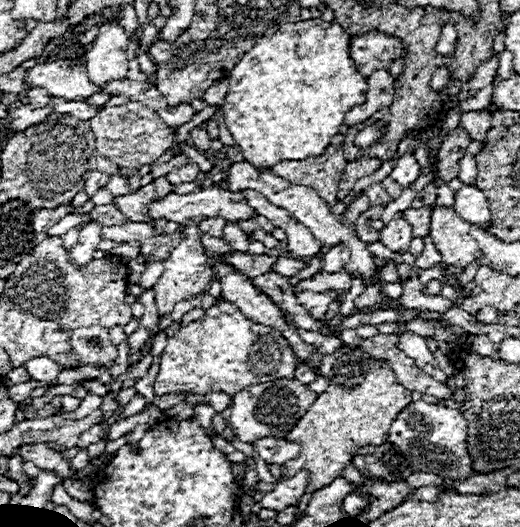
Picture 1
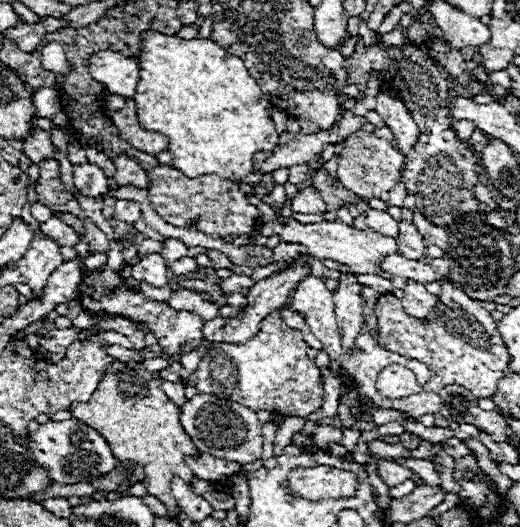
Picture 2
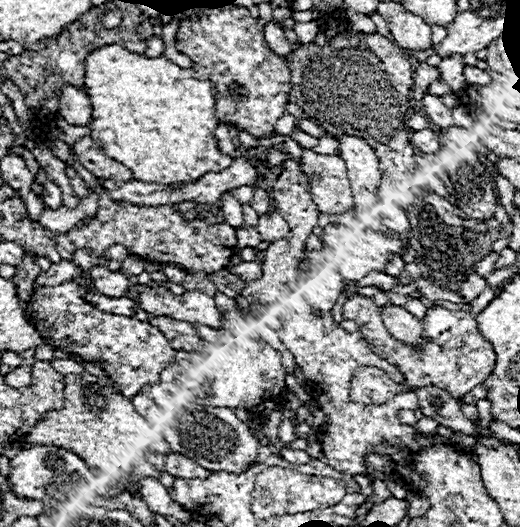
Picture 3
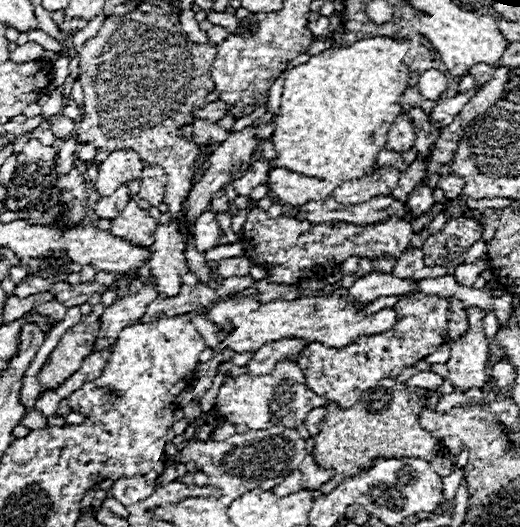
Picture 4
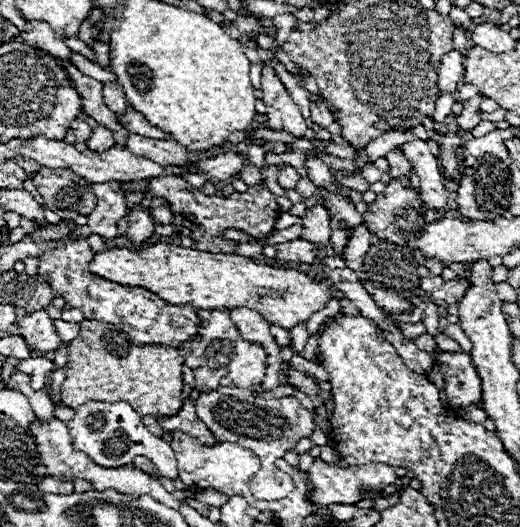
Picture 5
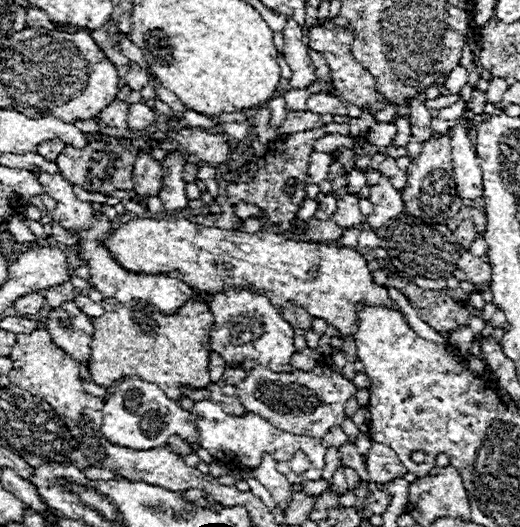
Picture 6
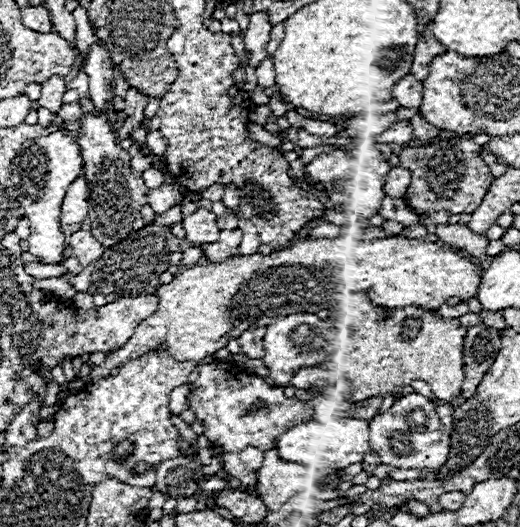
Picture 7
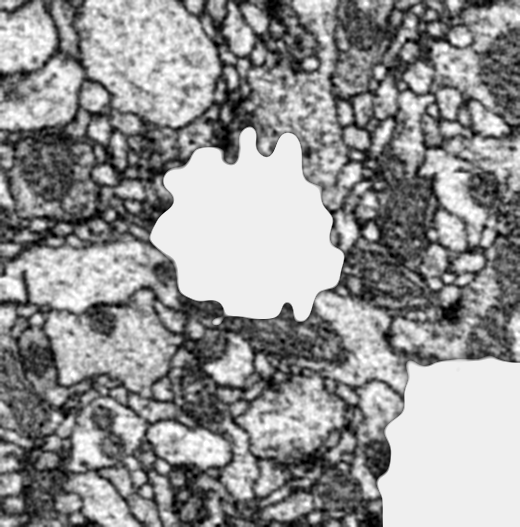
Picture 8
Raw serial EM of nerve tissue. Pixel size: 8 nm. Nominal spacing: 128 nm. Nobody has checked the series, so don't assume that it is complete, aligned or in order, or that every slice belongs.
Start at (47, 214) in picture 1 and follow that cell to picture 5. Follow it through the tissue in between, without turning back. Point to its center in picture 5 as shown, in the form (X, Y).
(399, 165)

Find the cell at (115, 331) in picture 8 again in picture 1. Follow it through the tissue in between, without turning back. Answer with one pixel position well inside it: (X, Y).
(361, 399)

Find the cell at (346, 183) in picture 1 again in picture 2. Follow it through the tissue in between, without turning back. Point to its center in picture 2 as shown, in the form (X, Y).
(128, 173)

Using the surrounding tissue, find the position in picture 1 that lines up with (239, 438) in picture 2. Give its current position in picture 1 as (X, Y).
(250, 411)

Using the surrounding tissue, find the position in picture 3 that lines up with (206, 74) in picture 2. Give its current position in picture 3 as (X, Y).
(161, 98)

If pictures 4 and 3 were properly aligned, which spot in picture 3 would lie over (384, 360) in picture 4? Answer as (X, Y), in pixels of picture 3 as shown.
(84, 341)

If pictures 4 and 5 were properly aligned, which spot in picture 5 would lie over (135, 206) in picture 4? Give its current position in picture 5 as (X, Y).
(389, 196)

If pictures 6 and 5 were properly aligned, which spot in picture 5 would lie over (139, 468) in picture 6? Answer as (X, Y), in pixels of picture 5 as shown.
(105, 485)

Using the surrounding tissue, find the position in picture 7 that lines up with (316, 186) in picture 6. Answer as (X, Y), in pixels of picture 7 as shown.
(233, 201)

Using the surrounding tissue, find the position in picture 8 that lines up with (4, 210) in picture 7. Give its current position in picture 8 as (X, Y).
(514, 226)

